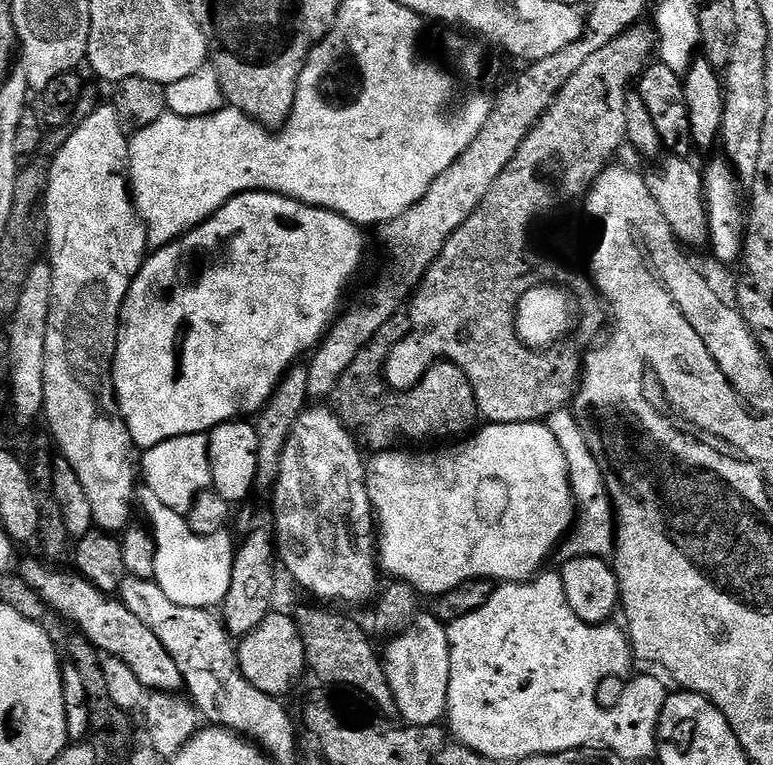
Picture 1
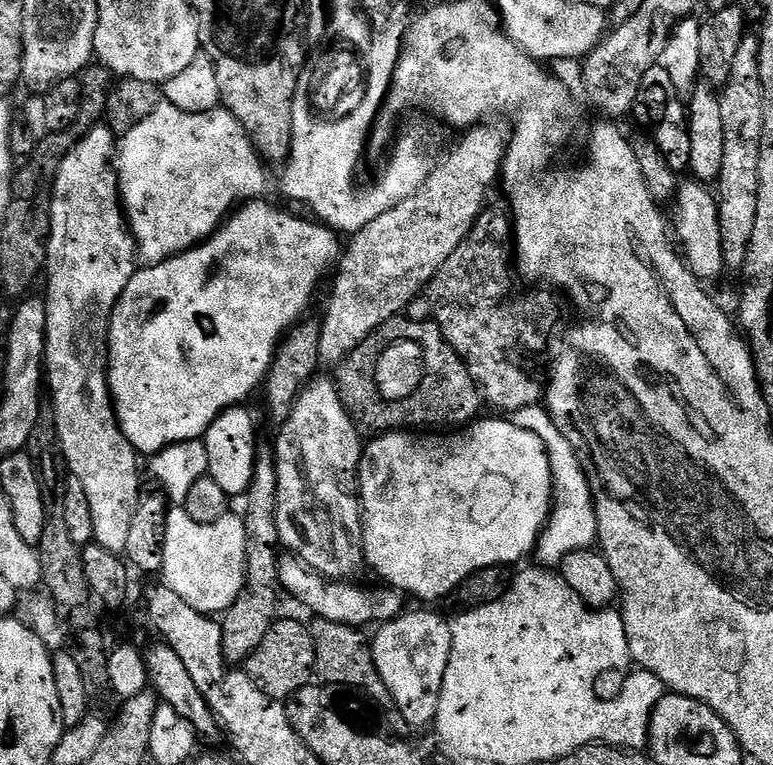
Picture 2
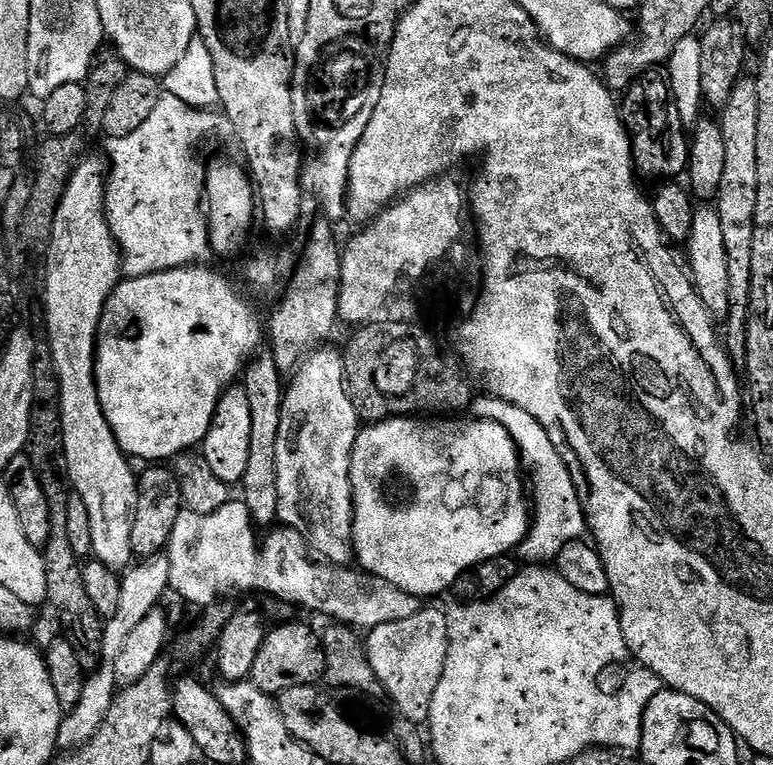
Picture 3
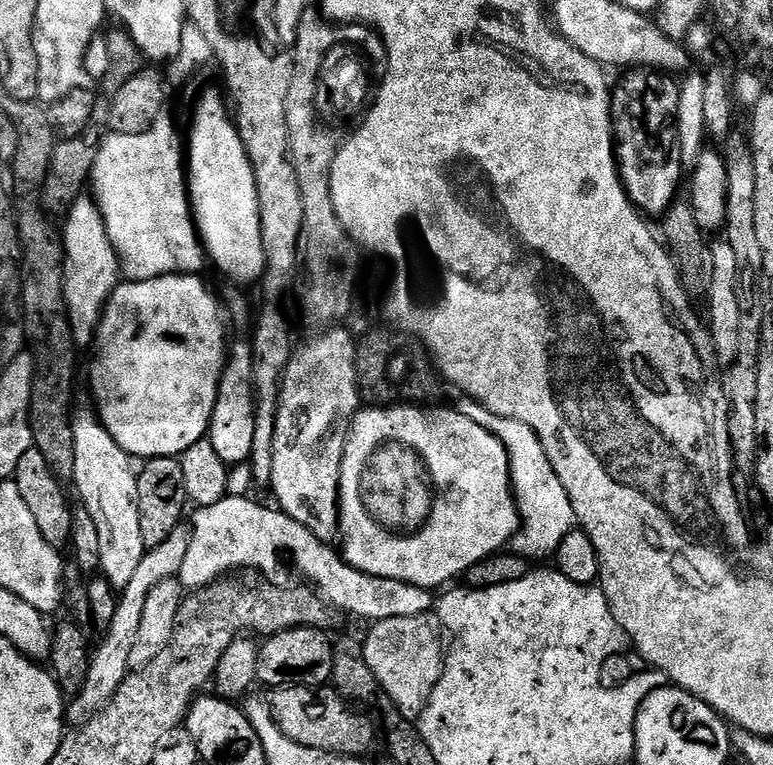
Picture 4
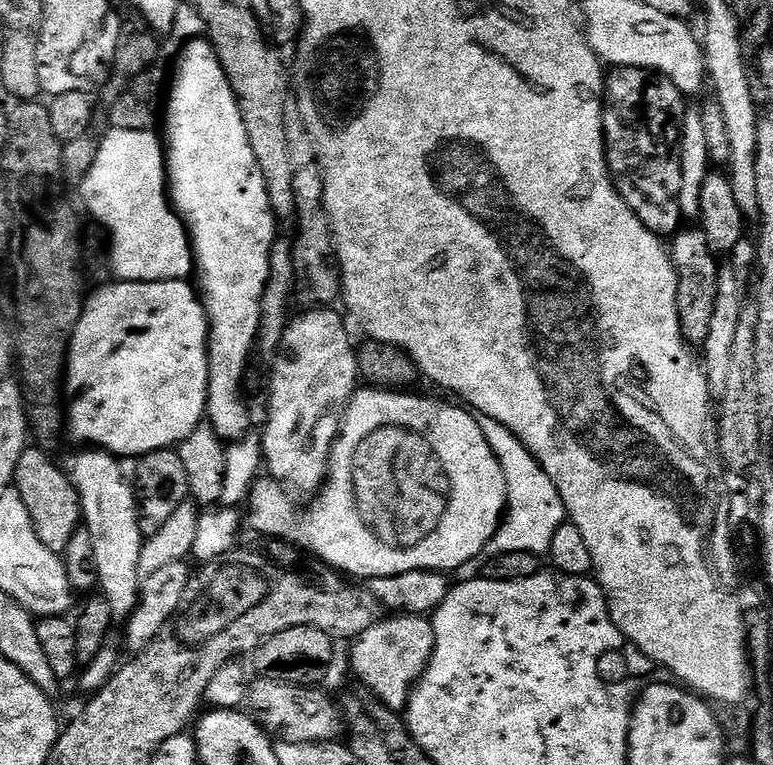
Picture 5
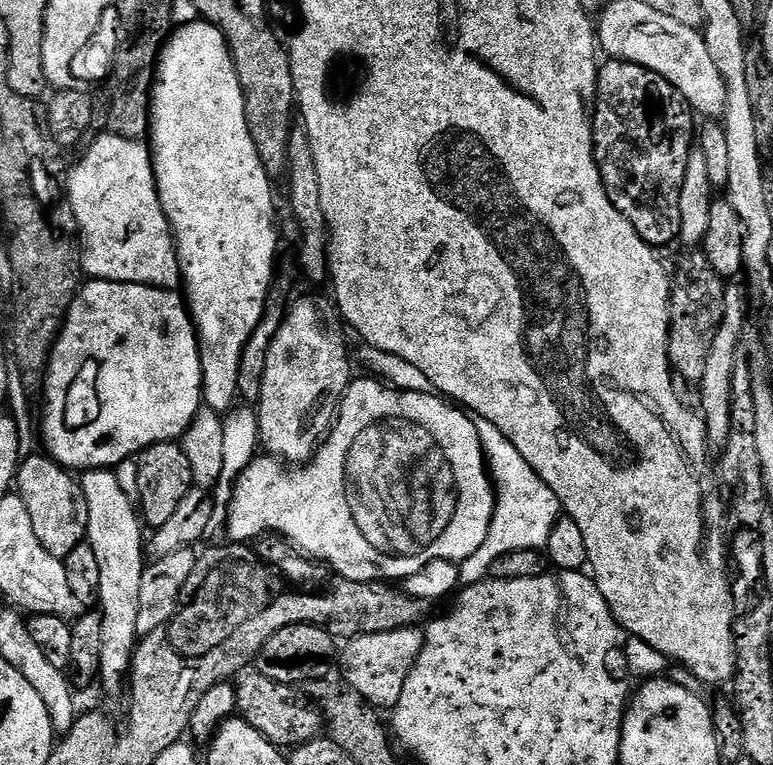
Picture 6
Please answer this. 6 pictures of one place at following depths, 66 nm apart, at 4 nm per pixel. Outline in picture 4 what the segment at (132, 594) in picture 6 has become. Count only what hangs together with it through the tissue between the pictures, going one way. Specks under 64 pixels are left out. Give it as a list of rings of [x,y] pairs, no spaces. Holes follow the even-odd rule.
[[[77,415],[72,421],[74,434],[74,470],[72,480],[81,496],[82,506],[90,510],[94,527],[98,530],[100,572],[112,587],[122,590],[134,578],[138,562],[142,562],[145,546],[142,542],[142,526],[138,526],[138,482],[133,457],[129,456],[110,438],[95,415]]]

